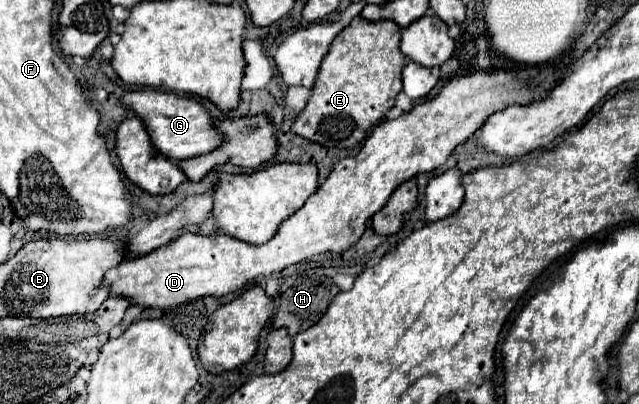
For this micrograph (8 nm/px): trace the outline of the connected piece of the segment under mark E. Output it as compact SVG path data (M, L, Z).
M362 16L354 18L338 38L334 38L330 46L330 54L326 54L322 62L322 70L318 72L318 82L312 90L312 96L306 104L306 108L298 114L298 118L292 124L292 132L308 138L312 142L318 142L328 148L356 148L372 126L376 126L388 110L394 108L396 96L402 90L402 70L406 66L406 56L400 50L400 28L390 20L378 20L370 22Z

